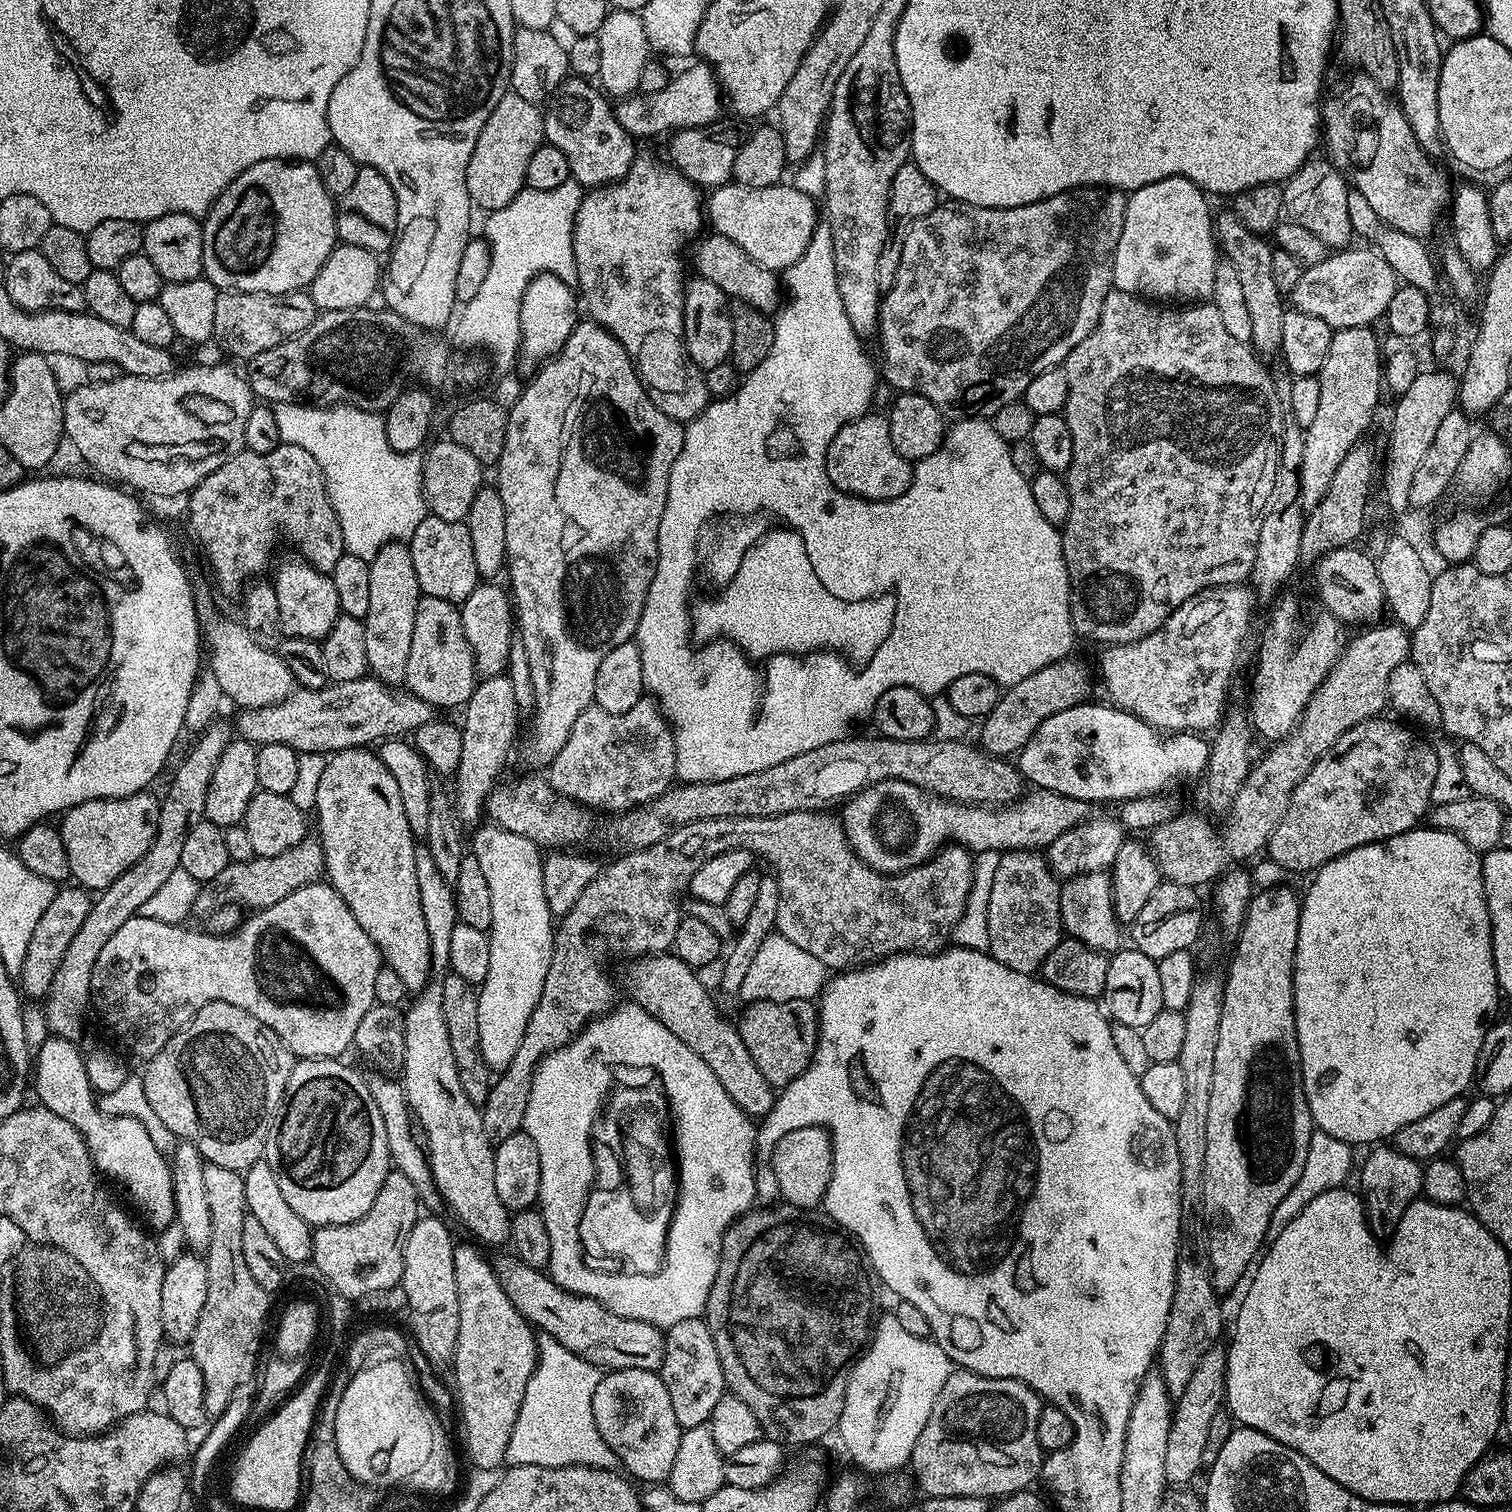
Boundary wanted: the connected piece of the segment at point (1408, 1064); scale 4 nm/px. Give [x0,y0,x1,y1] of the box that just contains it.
[1292,826,1502,1146]

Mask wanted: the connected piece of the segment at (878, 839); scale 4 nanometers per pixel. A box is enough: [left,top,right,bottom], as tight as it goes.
[842,780,1097,873]

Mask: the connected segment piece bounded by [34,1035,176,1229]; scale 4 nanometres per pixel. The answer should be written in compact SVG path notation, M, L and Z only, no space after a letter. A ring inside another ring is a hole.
M49 1035L34 1055L34 1092L36 1088L36 1096L40 1099L37 1101L43 1107L54 1110L58 1118L66 1118L66 1122L82 1134L97 1173L103 1174L109 1181L117 1180L128 1191L129 1198L148 1219L149 1229L164 1228L168 1223L171 1225L176 1218L176 1203L169 1157L160 1153L155 1138L138 1117L107 1116L100 1112L92 1083L86 1074L84 1056L76 1047L75 1040Z

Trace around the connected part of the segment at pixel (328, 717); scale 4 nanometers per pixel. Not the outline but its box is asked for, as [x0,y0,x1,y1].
[234,674,434,754]

